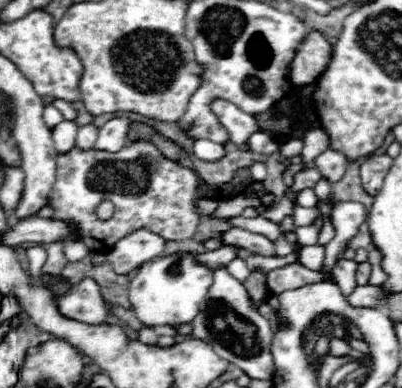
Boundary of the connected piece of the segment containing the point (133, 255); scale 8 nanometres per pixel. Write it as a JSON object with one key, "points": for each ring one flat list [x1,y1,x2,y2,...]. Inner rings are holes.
{"points":[[135,230,113,246,113,250,107,254,107,260,117,274,129,274,137,270,143,262,161,256,165,244,165,238,149,230]]}

